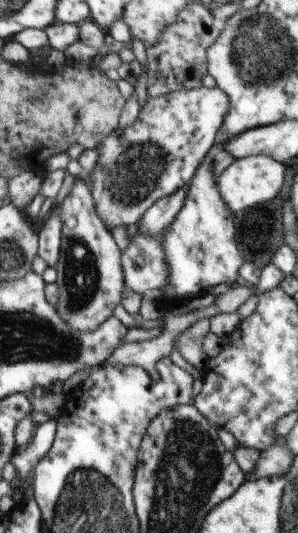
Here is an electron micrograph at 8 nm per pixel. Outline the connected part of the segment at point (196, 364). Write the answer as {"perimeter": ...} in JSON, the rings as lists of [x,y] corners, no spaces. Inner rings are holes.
{"perimeter":[[[210,317],[197,320],[174,338],[177,340],[177,351],[195,370],[201,369],[203,361],[206,359],[200,341],[203,334],[209,329],[209,320]]]}

